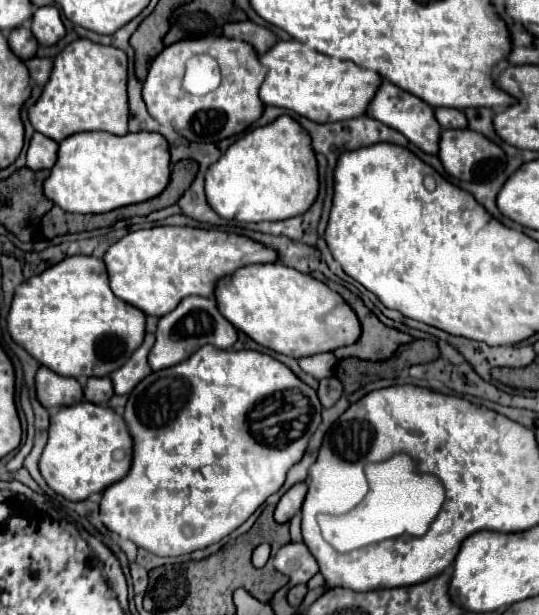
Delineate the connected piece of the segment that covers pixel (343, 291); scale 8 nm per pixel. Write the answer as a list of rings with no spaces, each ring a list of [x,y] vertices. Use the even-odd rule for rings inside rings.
[[[328,281],[328,285],[346,299],[346,303],[356,311],[358,321],[362,325],[360,339],[354,345],[336,349],[334,351],[336,359],[358,357],[358,359],[366,359],[366,361],[382,361],[382,359],[392,357],[392,353],[398,349],[398,345],[412,341],[410,335],[406,335],[406,333],[402,333],[398,329],[386,327],[384,323],[380,323],[378,317],[364,307],[362,299],[356,297],[356,295],[352,295],[346,287],[336,285],[332,281]]]

